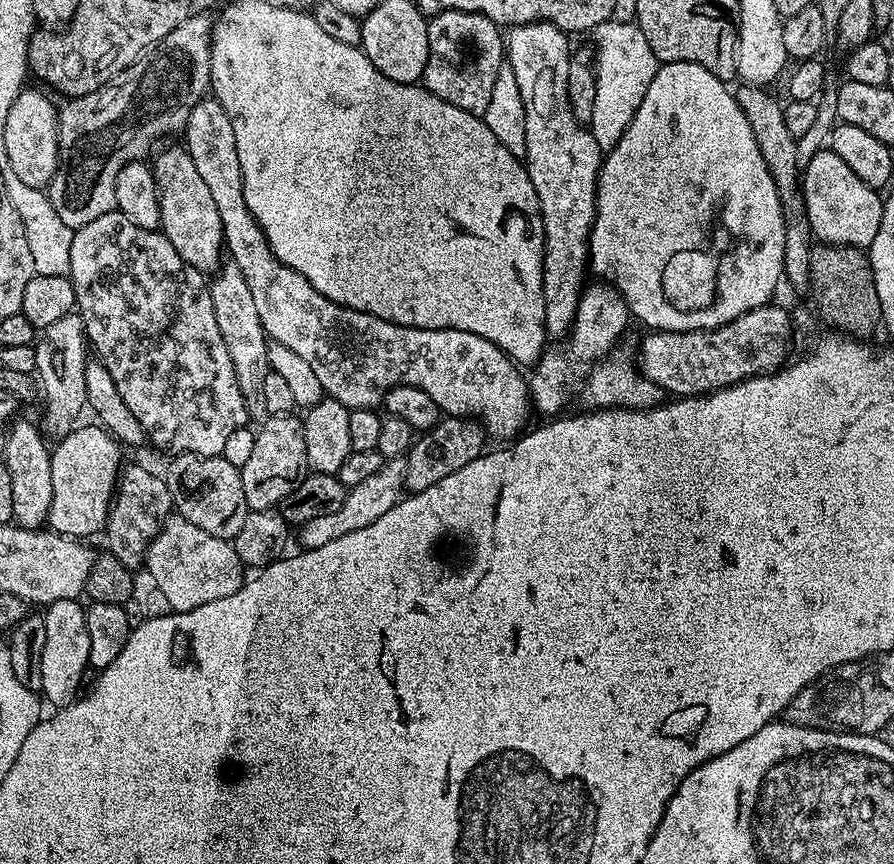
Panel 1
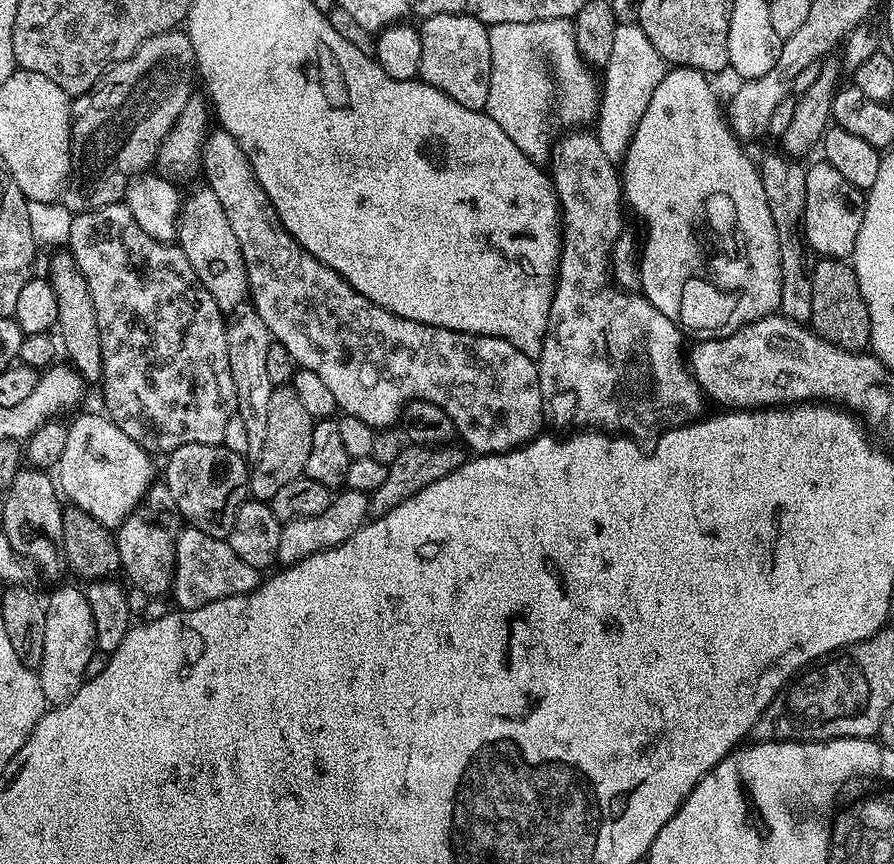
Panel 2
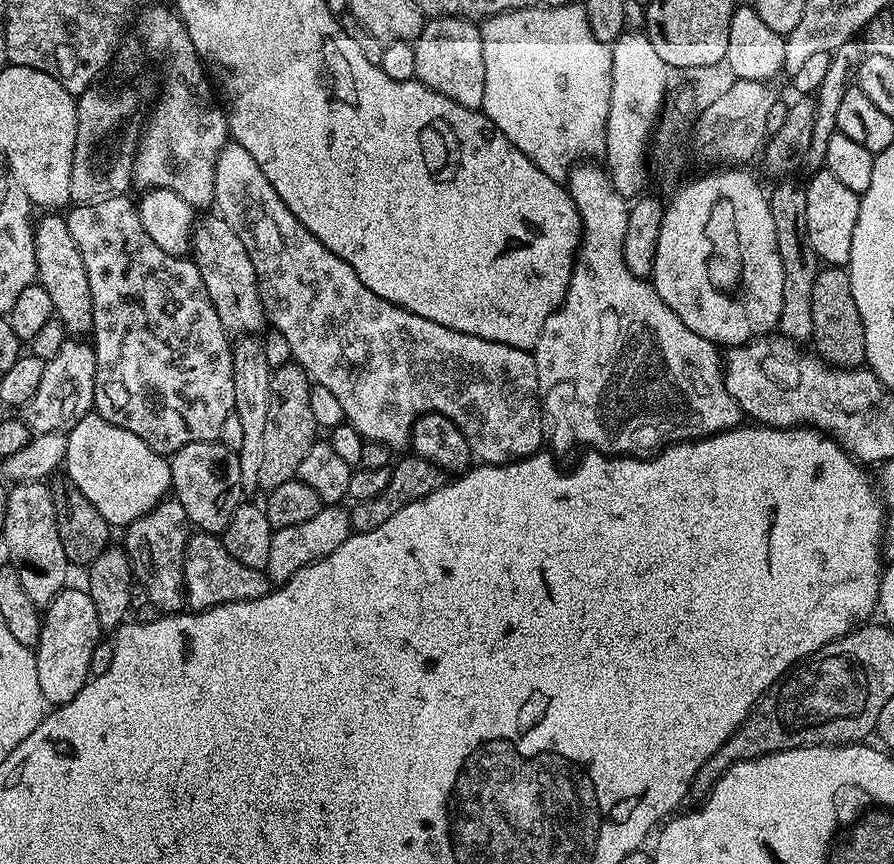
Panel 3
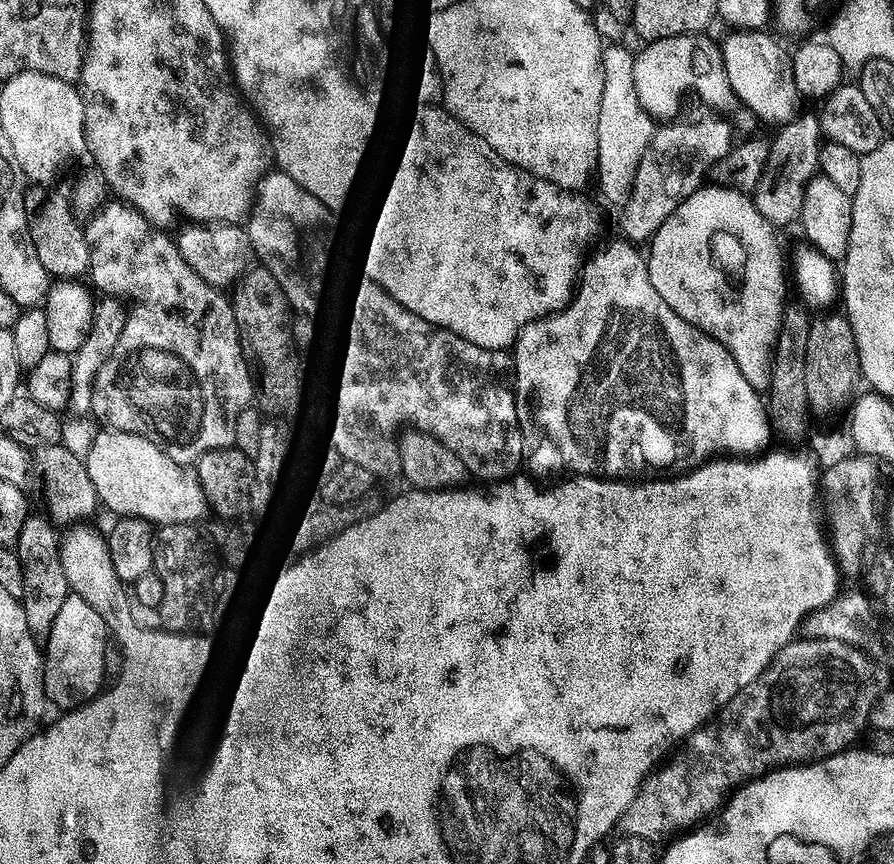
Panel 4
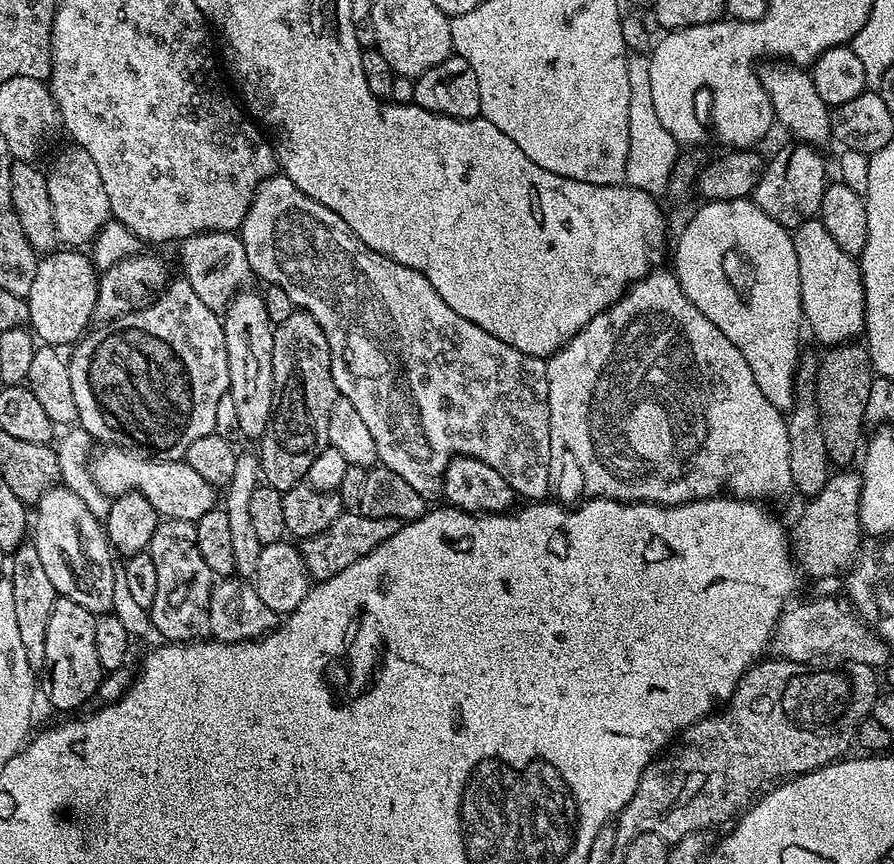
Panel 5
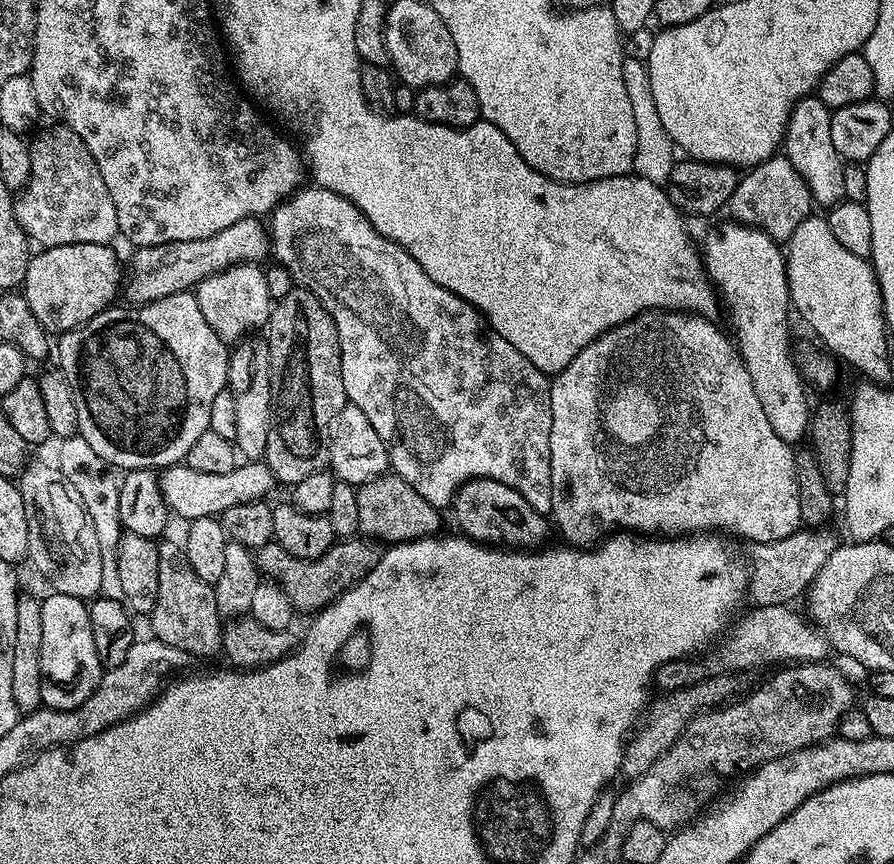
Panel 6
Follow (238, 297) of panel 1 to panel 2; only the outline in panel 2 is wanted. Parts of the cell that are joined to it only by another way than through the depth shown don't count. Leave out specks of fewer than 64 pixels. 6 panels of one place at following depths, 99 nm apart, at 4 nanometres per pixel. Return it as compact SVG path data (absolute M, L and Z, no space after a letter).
M252 308L239 311L237 316L229 319L225 328L227 354L236 392L237 416L245 423L249 442L260 444L266 437L268 405L274 389L274 382L270 376L270 354L272 346L274 347L274 339L264 321Z

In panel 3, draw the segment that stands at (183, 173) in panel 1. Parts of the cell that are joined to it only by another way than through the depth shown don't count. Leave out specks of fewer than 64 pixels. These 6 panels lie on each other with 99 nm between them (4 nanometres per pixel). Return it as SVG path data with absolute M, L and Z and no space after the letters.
M219 214L208 216L195 225L190 245L191 259L195 260L202 274L203 285L218 311L219 321L226 332L234 336L253 335L266 319L259 296L256 274L250 254L246 254L246 246L242 246L242 238L234 234L234 230Z

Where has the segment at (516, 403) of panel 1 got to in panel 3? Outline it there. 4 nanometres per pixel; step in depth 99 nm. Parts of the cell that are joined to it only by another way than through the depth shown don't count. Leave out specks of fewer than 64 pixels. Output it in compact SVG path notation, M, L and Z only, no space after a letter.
M393 307L393 310L388 313L388 320L380 320L380 352L376 352L376 356L380 356L380 388L364 388L364 392L356 392L356 396L344 396L344 404L348 404L348 413L344 415L343 419L352 424L365 441L372 444L387 444L389 448L399 450L403 444L405 447L409 443L415 421L428 412L436 412L438 415L445 415L446 418L452 419L459 426L471 448L471 455L477 461L485 464L508 464L512 460L523 460L525 456L541 451L543 444L540 443L543 442L544 436L540 433L541 409L538 407L538 397L541 395L541 391L538 370L535 359L525 349L511 348L493 340L483 340L477 336L462 334L458 330L450 330L438 322L430 322L426 318L416 316L405 308Z

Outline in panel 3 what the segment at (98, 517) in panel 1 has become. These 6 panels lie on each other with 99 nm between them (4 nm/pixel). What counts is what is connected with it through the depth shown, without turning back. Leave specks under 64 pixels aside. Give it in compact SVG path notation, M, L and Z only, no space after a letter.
M90 414L82 418L82 422L74 425L66 435L68 445L63 467L66 472L68 468L67 479L90 501L94 510L98 510L98 514L106 518L108 525L130 525L169 495L172 487L172 464L152 449L146 441L138 438L138 434L130 434L130 430L122 430L106 422L98 414Z

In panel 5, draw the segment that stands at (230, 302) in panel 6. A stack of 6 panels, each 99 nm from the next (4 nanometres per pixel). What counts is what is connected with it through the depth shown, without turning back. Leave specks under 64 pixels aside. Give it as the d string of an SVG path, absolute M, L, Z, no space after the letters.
M200 232L196 236L187 236L179 245L180 260L184 263L183 275L194 286L194 294L206 302L206 306L217 310L227 309L228 303L235 298L236 293L245 287L247 280L253 279L252 267L246 258L246 250L236 232Z

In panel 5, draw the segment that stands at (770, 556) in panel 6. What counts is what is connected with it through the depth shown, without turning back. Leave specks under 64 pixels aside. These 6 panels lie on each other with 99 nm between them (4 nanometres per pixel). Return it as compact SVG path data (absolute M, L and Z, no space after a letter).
M836 470L829 475L825 488L817 496L807 501L804 513L790 528L790 551L801 573L809 572L812 576L832 576L835 572L843 573L852 567L861 547L862 529L860 526L860 473L856 470Z

